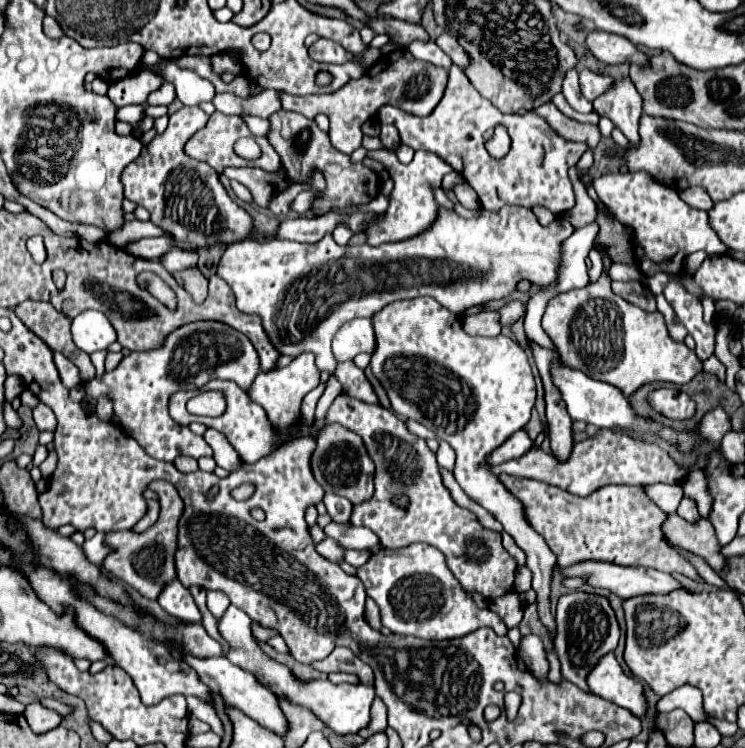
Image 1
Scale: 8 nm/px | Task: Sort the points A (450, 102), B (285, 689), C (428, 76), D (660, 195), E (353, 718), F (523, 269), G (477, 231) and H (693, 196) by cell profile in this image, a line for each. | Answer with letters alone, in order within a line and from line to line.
A
B E
C
D
F G
H

